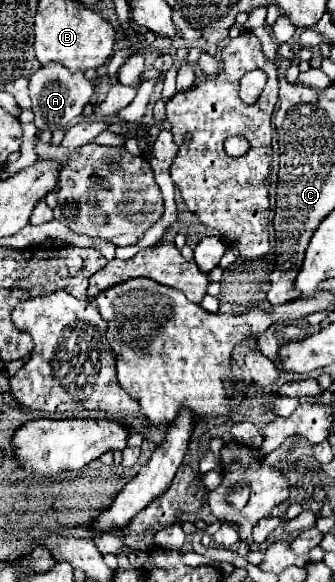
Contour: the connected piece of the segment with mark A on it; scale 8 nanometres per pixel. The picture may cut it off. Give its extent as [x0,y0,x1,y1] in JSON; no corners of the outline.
[30,62,94,130]

